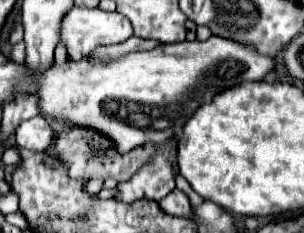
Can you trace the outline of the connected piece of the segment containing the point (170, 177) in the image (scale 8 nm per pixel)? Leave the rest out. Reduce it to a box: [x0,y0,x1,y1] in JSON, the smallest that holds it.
[115,137,177,203]

